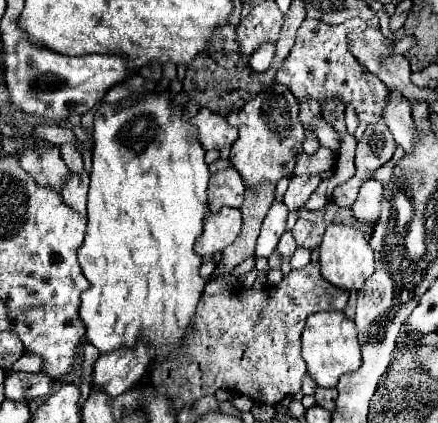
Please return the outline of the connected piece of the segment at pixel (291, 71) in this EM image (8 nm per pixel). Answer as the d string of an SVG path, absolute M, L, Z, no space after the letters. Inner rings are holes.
M305 19L297 31L295 45L289 57L277 71L275 81L285 85L299 103L315 99L323 103L325 99L341 99L343 105L351 105L363 123L377 123L387 107L389 89L379 81L379 77L367 77L365 67L353 57L347 43L347 27L327 25L319 19Z

